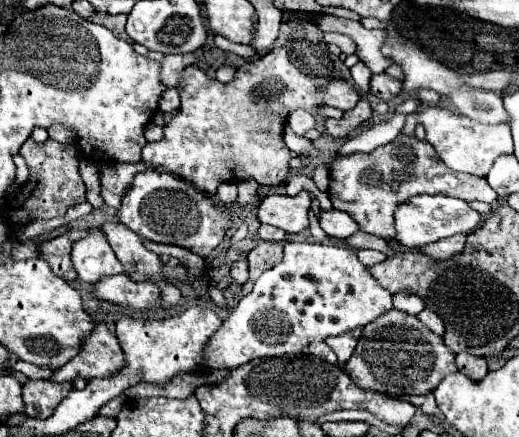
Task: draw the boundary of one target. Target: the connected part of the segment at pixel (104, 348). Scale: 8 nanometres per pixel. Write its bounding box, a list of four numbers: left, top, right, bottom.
[54,314,124,382]

